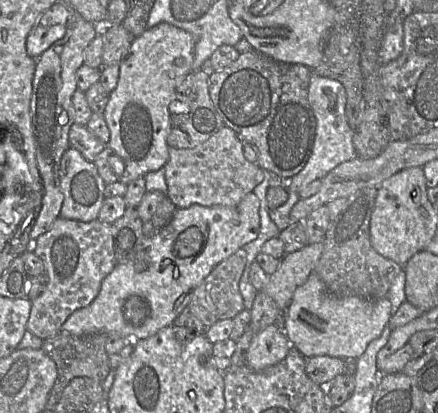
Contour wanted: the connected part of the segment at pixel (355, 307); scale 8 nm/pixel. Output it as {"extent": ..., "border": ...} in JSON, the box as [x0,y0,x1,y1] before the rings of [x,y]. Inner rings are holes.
{"extent":[281,272,391,360],"border":[[[313,272],[307,281],[295,290],[288,308],[282,313],[281,327],[291,346],[296,348],[304,358],[330,356],[344,360],[357,360],[367,346],[380,337],[391,316],[391,302],[388,297],[366,299],[355,295],[333,294]]]}

